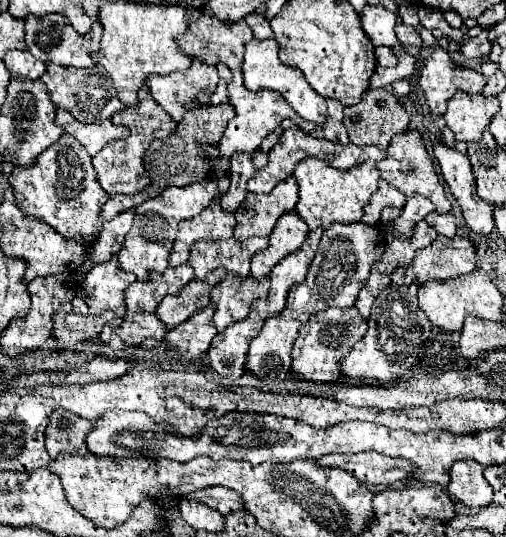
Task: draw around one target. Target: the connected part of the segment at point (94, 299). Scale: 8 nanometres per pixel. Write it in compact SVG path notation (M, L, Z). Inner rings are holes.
M112 255L110 261L92 267L76 295L86 302L92 315L100 315L106 309L116 311L116 315L124 315L124 291L134 281L136 275L126 273L116 263L116 255Z

